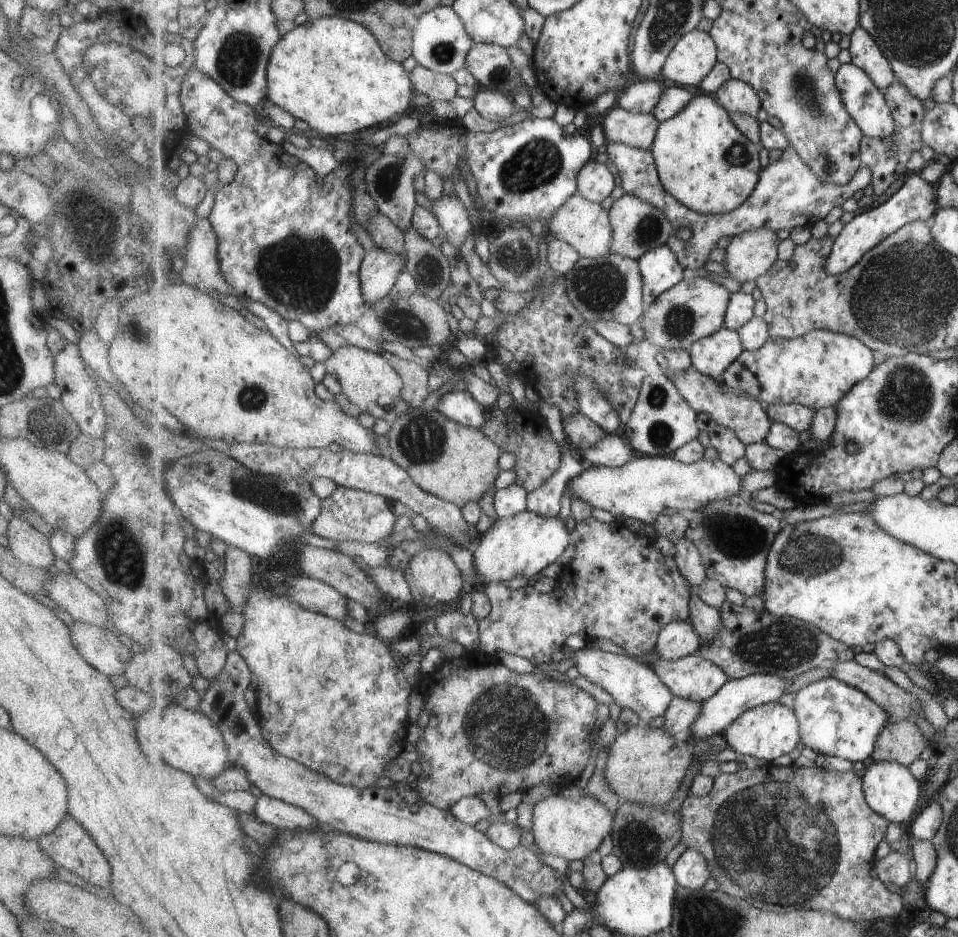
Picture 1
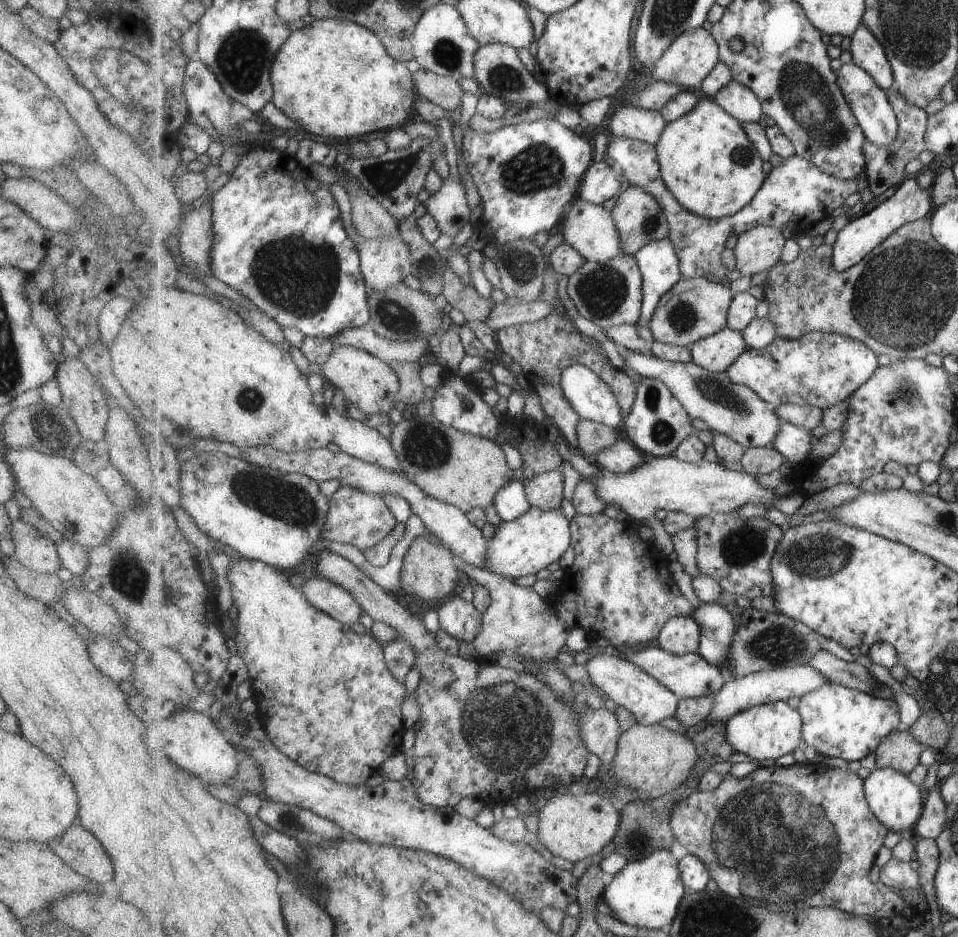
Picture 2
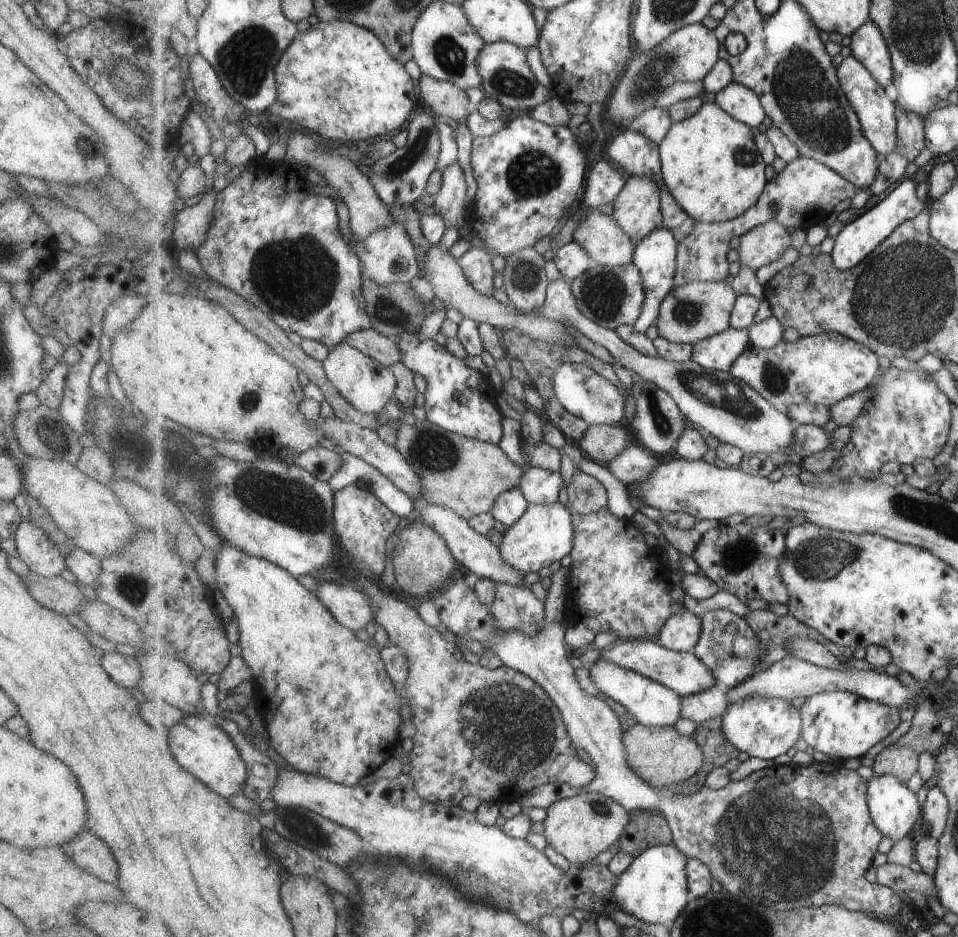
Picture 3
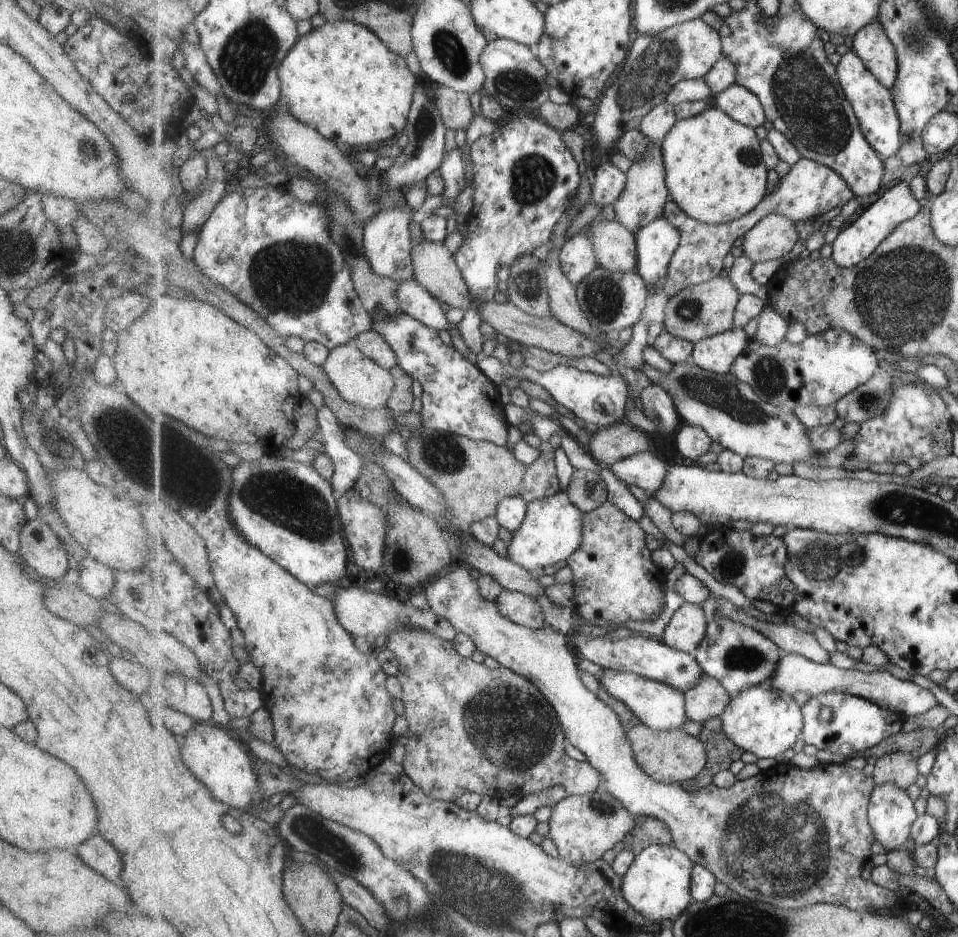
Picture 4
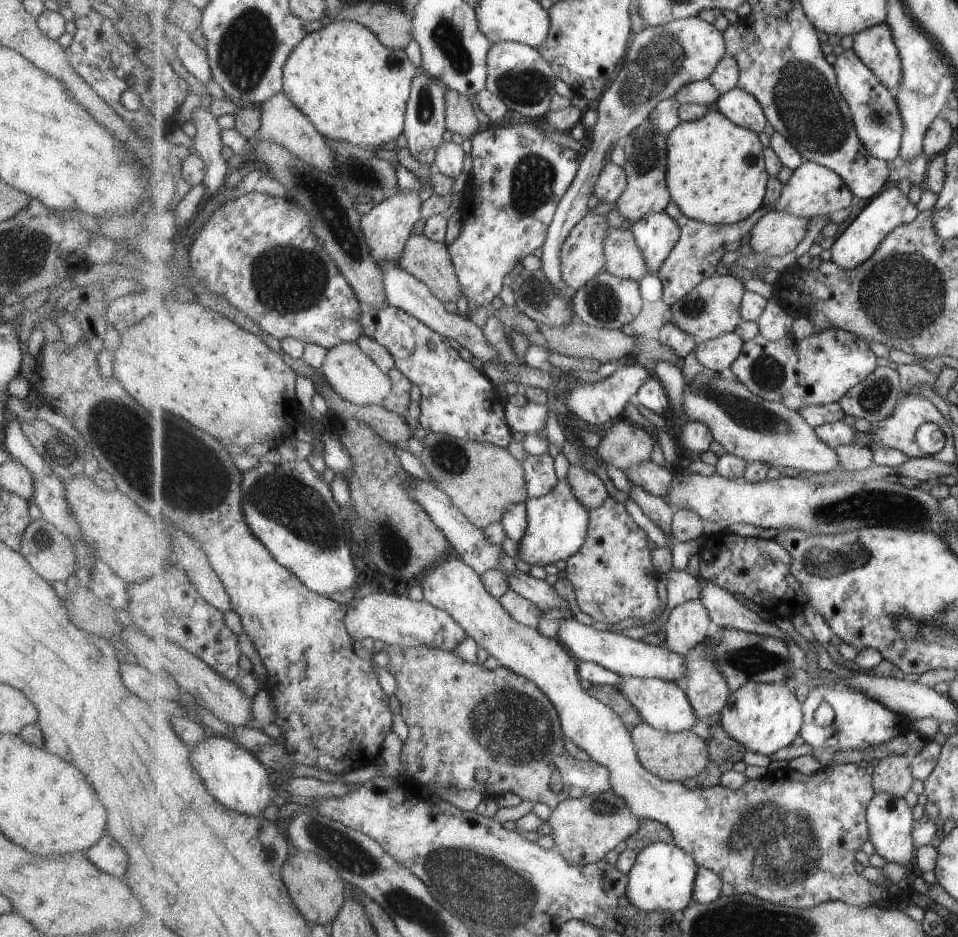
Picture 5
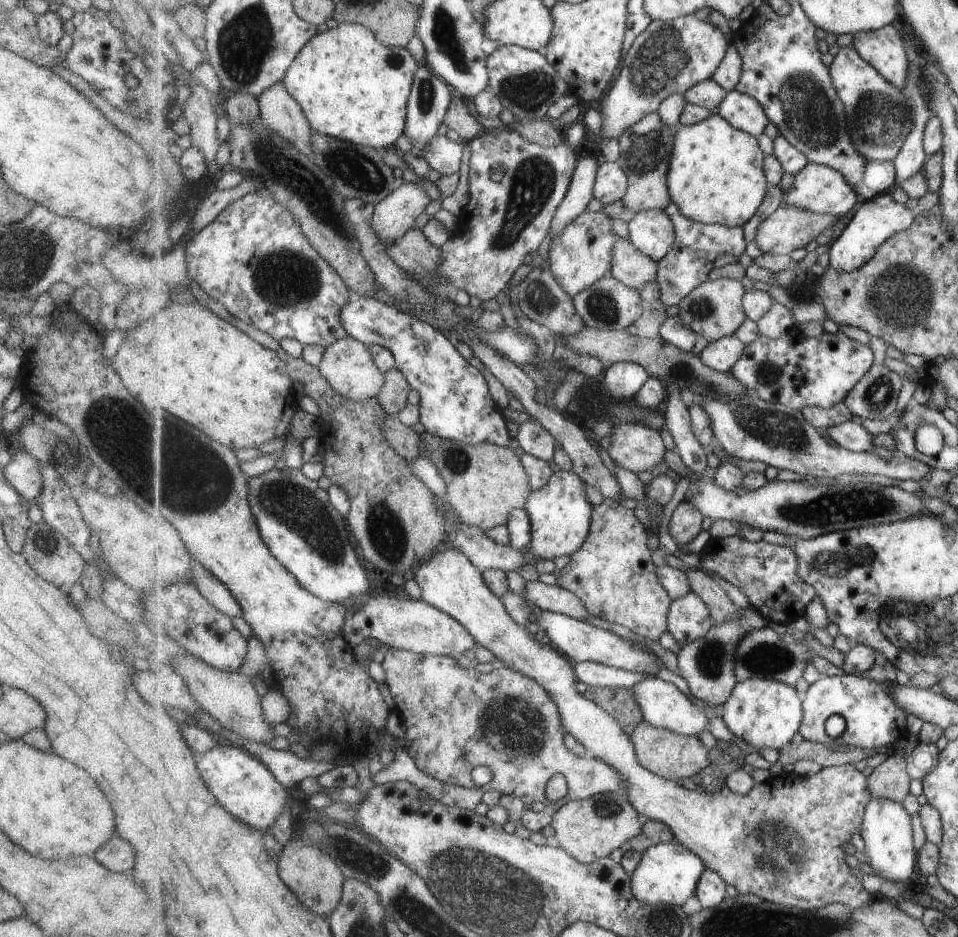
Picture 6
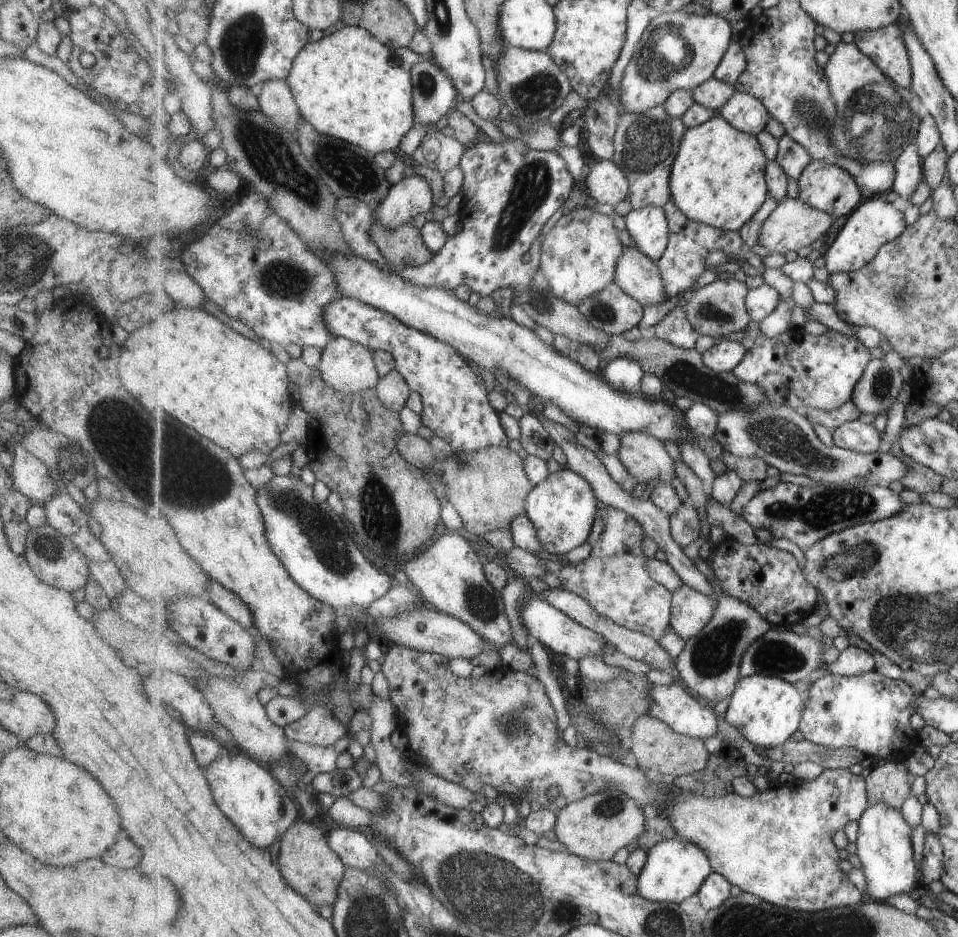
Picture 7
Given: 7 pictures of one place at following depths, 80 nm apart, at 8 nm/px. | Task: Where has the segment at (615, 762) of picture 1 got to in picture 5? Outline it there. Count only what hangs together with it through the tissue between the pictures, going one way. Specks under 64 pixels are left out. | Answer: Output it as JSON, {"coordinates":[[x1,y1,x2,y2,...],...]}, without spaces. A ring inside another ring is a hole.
{"coordinates":[[646,721,632,731,632,738,637,746,637,755,646,770,665,781,678,781,689,784,693,776,698,776,709,766,711,753,708,742,699,738,692,730,669,733,656,730]]}

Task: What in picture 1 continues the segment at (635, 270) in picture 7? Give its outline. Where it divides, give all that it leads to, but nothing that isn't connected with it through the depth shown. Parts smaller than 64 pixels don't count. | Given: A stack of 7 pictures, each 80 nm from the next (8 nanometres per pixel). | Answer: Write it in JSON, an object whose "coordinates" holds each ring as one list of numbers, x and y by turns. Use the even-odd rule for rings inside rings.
{"coordinates":[[578,191,573,194,565,206,553,216,553,220,546,222,546,231,549,237,563,240,573,246,583,258,603,258,611,254,615,240,615,230,609,211,605,210,600,203,595,203,584,198]]}

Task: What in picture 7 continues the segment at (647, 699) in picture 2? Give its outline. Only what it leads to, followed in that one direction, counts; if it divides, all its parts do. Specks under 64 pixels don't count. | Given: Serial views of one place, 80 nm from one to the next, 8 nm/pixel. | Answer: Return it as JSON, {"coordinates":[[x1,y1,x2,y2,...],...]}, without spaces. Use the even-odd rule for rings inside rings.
{"coordinates":[[676,683,671,686,655,685,653,688,653,696,651,696,651,710,648,714,663,720,668,726,671,726,677,733,685,736,699,738,703,741,711,736,718,735,719,718,713,711,713,708,706,708,703,704,699,704,699,700,695,700,690,692,683,690]]}

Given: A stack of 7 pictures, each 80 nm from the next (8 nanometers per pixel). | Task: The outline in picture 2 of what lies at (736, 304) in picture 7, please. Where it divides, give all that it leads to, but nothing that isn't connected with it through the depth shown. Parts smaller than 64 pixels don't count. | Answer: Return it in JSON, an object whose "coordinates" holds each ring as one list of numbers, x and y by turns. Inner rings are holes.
{"coordinates":[[705,277,681,279,664,294,653,313,649,328,654,342,688,347,718,333,728,326,728,314,735,296,729,286,711,282]]}

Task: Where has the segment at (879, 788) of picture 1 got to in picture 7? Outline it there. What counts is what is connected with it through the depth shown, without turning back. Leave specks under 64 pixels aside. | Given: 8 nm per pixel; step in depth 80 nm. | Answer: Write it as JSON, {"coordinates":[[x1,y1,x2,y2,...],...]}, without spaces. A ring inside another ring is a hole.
{"coordinates":[[887,804,871,805,858,821,858,825,859,837,856,841,856,855,861,862,861,870,867,878,867,890,864,893,866,899,887,903,887,898,909,894,917,880,917,862,915,862,913,840,911,840,912,827,909,826,900,810,895,810]]}

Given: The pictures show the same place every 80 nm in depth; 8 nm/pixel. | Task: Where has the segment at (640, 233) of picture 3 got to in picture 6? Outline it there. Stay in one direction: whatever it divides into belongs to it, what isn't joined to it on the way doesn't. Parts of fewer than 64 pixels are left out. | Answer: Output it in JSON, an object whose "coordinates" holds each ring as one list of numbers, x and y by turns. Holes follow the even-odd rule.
{"coordinates":[[654,111,641,118,640,122,631,128,623,130,619,136,621,155,617,160,621,169,628,175,629,189,622,203,627,209,627,215,645,210,663,210,672,204,669,192,668,175,675,150,675,136,679,134,682,124,669,126,663,122,661,114]]}

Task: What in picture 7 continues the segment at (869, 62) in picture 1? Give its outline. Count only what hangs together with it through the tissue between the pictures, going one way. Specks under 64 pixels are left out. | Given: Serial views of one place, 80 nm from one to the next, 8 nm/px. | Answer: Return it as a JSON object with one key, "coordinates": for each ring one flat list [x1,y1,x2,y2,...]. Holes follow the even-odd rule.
{"coordinates":[[895,23,878,30,857,33,855,43,897,84,907,89,912,87,913,72,909,50]]}

